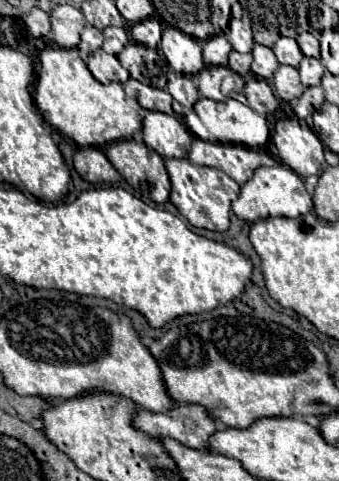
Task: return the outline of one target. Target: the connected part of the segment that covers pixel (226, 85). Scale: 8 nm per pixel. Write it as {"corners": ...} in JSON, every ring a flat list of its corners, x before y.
{"corners":[[206,66,196,76,198,90,204,98,210,100,228,100,236,98,240,102,246,102,244,98,244,78,236,72,230,72,230,68,224,66]]}

